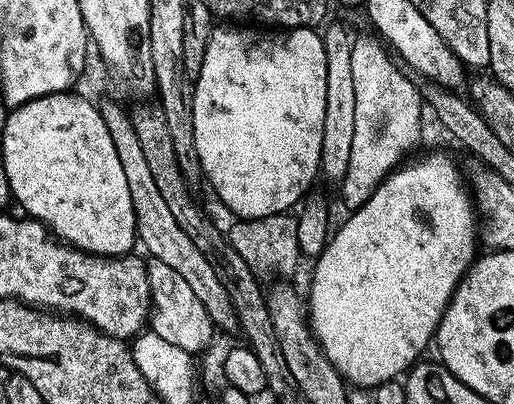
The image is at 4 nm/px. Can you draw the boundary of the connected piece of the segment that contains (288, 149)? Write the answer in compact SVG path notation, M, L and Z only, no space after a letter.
M216 26L206 46L206 58L202 58L202 70L194 77L192 90L194 106L194 146L198 150L200 171L206 184L216 191L216 196L242 220L257 220L288 212L305 199L308 187L320 176L322 154L322 118L326 118L326 46L323 35L316 28L290 28L287 30L257 30L252 26Z

